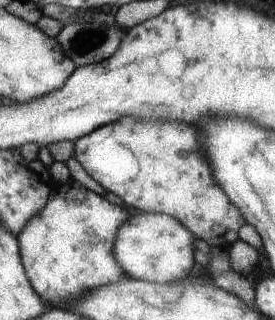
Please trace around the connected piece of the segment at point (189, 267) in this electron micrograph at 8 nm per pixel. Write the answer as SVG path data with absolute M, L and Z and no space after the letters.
M138 213L131 215L115 235L114 259L123 267L123 271L129 277L146 282L158 284L169 284L172 282L186 281L194 277L189 277L189 271L196 271L198 266L195 261L195 235L178 218L160 213Z

